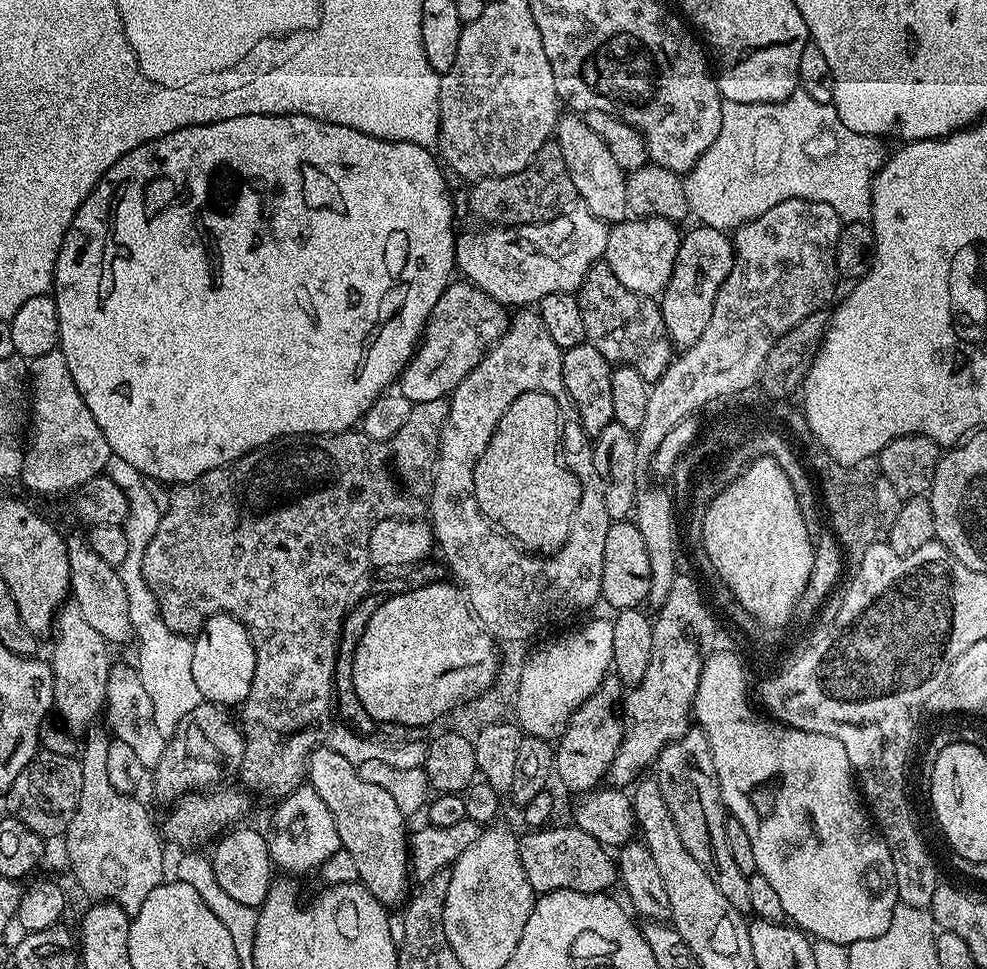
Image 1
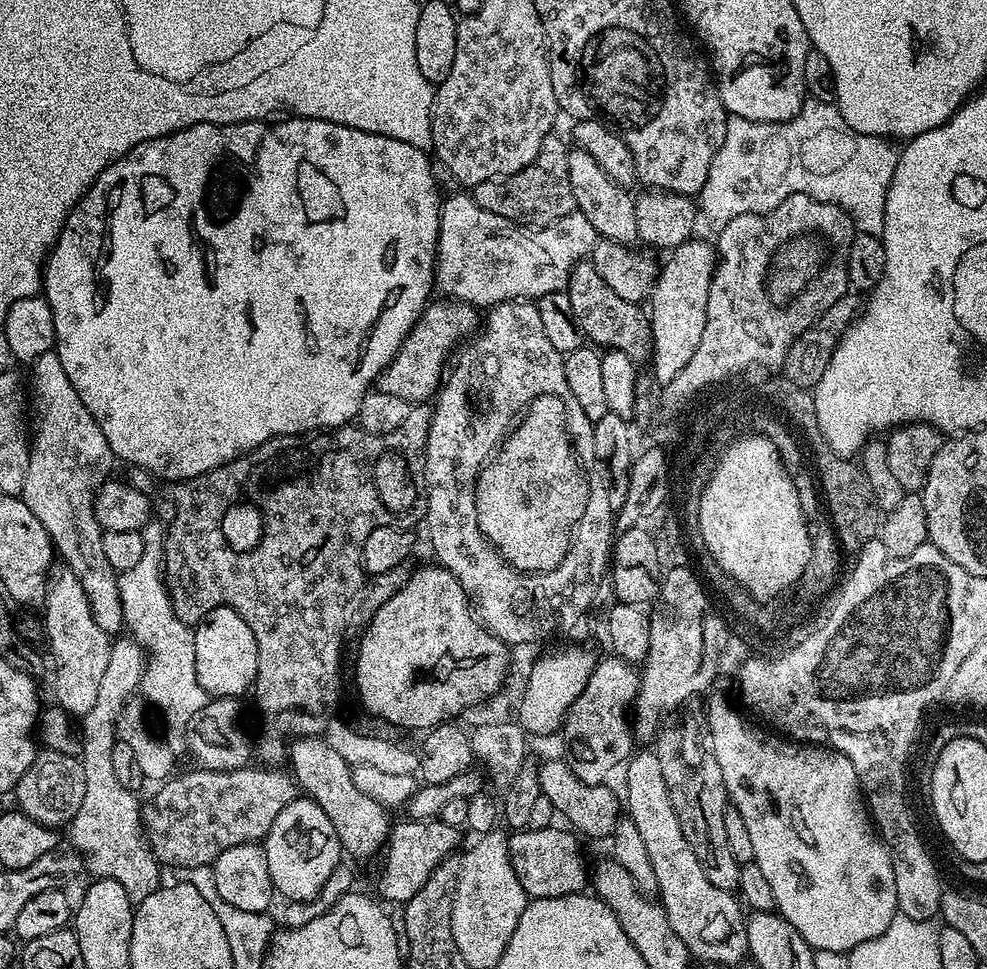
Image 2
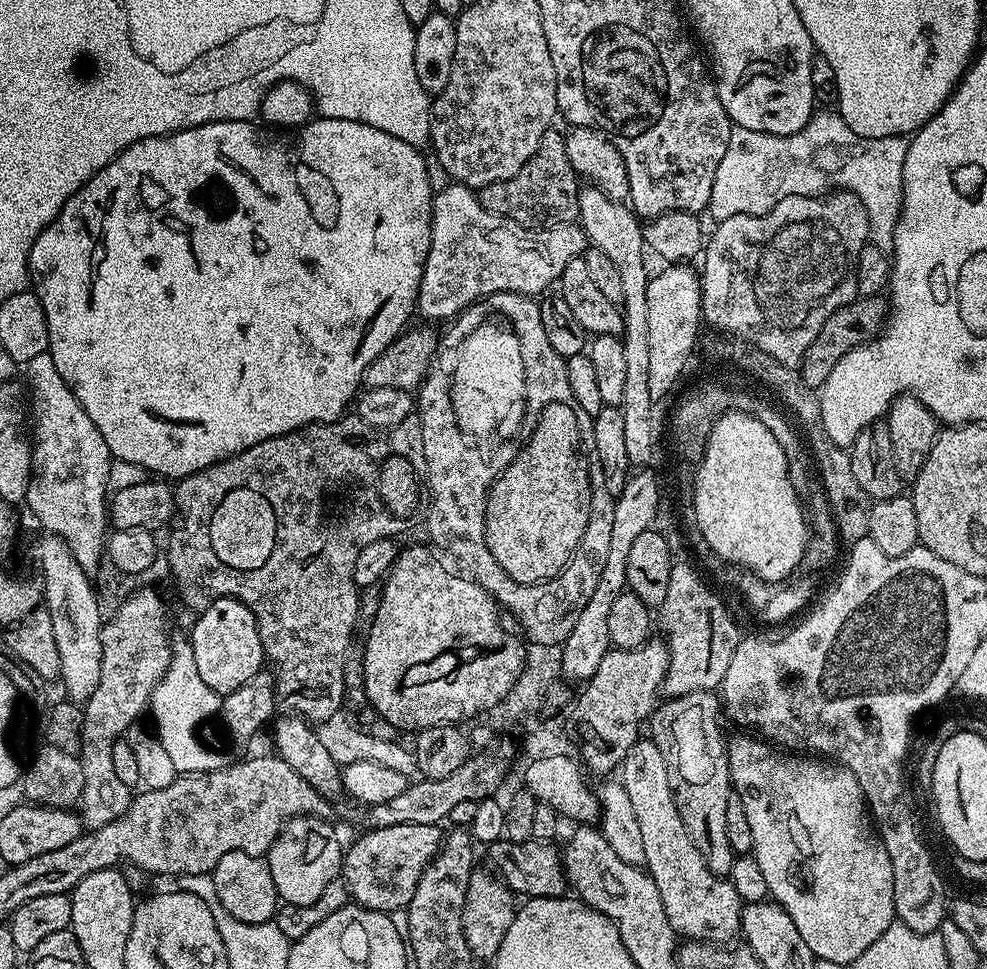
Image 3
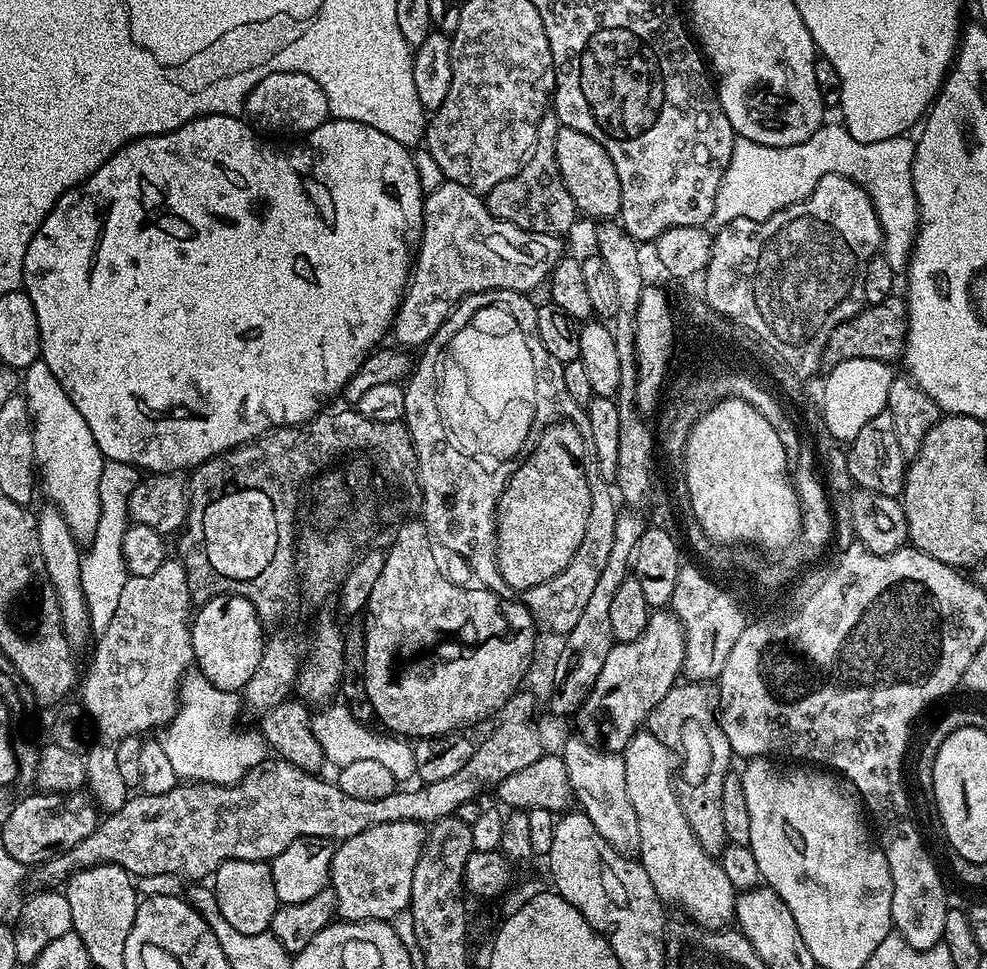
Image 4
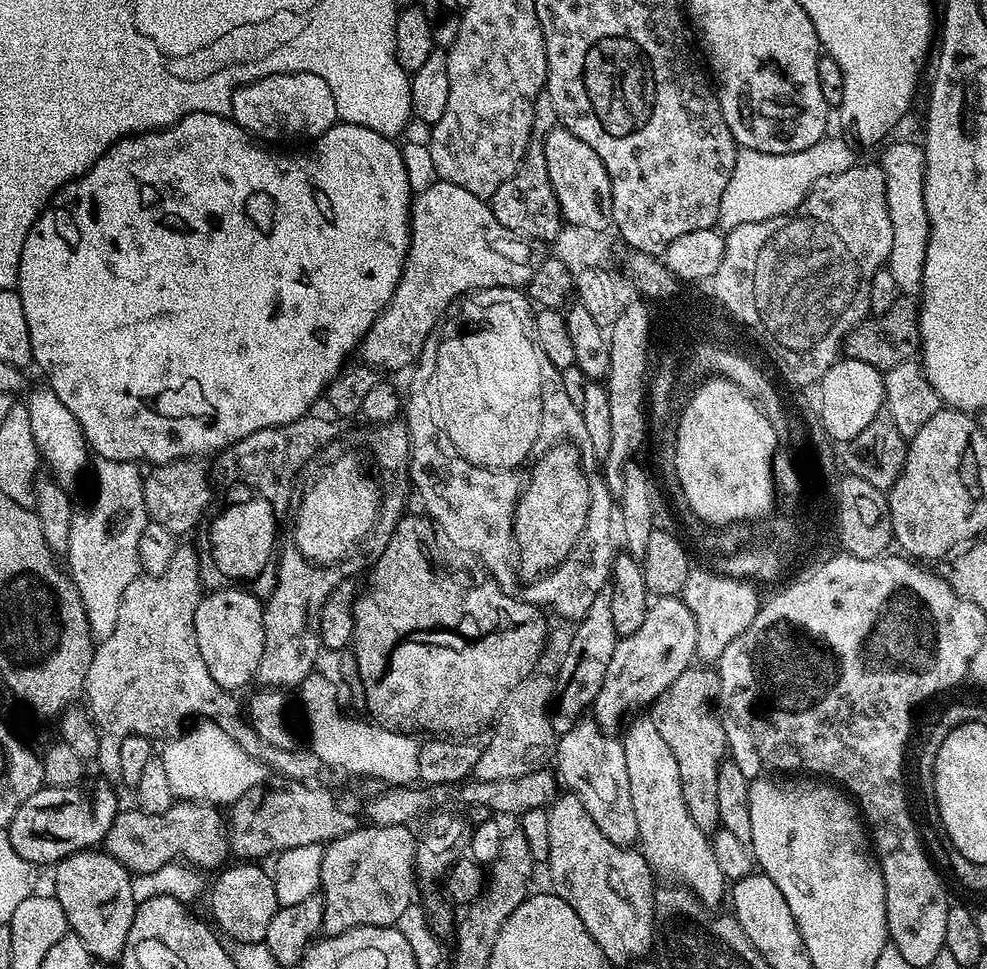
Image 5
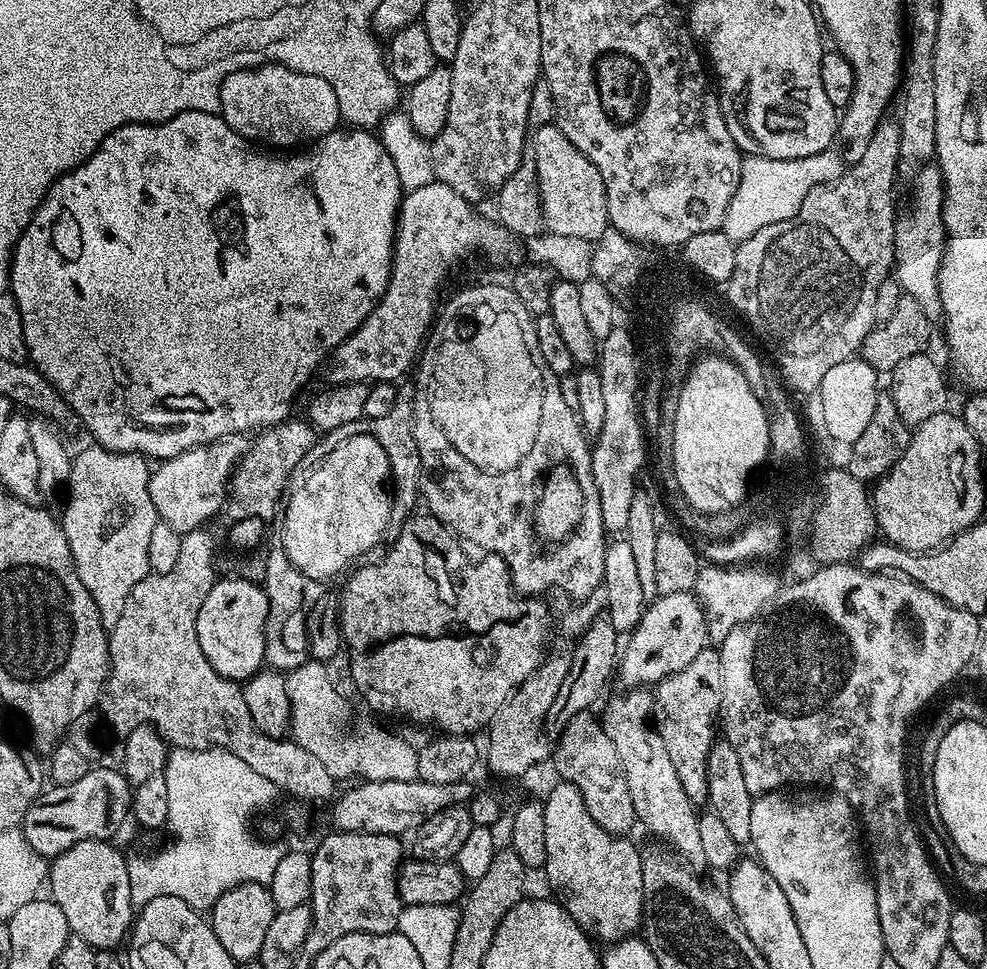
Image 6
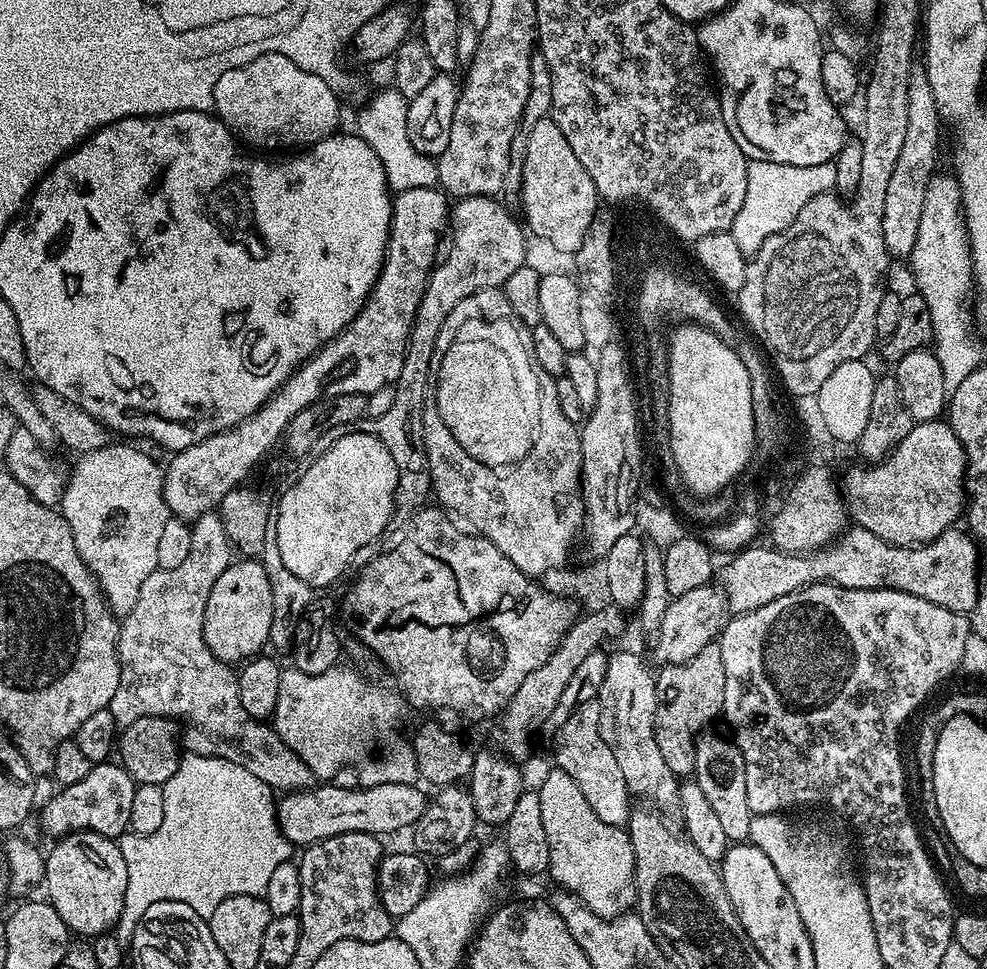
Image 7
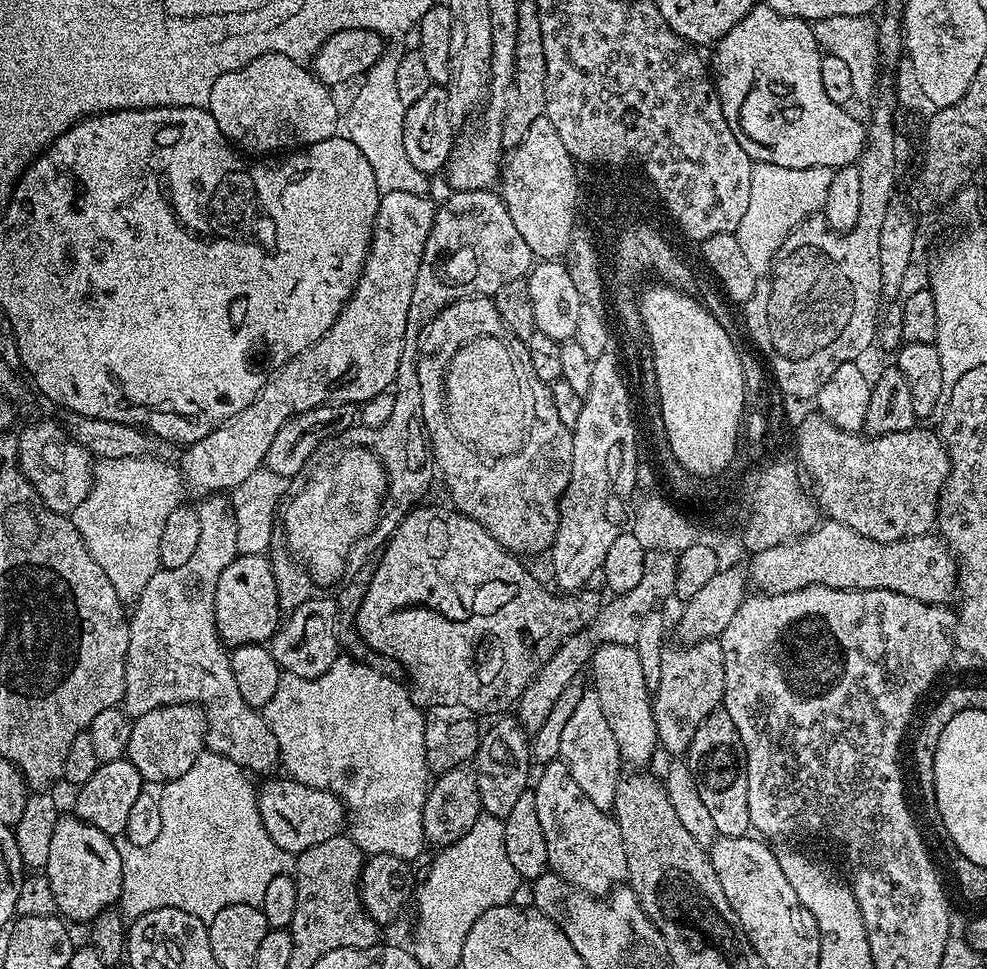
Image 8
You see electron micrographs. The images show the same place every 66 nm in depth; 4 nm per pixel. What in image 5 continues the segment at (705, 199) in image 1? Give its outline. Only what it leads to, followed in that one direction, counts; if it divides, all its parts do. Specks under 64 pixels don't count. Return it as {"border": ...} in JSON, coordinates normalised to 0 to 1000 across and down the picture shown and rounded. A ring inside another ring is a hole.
{"border":[[[836,142],[825,147],[825,151],[817,155],[800,159],[772,159],[768,155],[750,153],[746,158],[740,188],[736,188],[736,196],[732,196],[728,234],[734,237],[747,235],[803,219],[829,184],[849,180],[868,168],[869,161],[863,158],[864,150],[855,144]],[[916,144],[913,149],[904,149],[896,157],[894,164],[896,185],[900,187],[900,217],[902,229],[906,233],[906,254],[902,254],[899,277],[906,283],[906,291],[910,291],[913,302],[928,303],[933,300],[936,287],[936,267],[940,253],[940,222],[936,207],[936,154],[931,148],[923,149]]]}

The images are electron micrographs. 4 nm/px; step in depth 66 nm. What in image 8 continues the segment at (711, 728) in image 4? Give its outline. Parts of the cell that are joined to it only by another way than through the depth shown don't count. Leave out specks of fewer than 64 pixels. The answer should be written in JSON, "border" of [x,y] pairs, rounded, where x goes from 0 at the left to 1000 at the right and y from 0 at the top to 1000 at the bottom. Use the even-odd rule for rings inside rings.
{"border":[[[728,659],[708,660],[706,665],[686,664],[686,669],[674,668],[671,675],[670,700],[661,719],[661,736],[665,750],[665,763],[668,771],[673,772],[681,782],[689,782],[696,777],[699,766],[703,766],[703,757],[707,757],[707,749],[711,749],[714,741],[724,731],[734,725],[734,709],[736,708],[736,687],[732,679],[732,667]]]}

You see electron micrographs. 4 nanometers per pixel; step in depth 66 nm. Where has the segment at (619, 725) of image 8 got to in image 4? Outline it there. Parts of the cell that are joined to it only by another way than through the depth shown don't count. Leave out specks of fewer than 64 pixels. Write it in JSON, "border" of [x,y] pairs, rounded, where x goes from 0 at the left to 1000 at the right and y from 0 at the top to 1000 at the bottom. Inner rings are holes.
{"border":[[[649,753],[638,762],[630,779],[634,786],[634,816],[638,818],[642,840],[646,840],[646,858],[650,861],[646,886],[655,902],[659,902],[667,927],[677,935],[686,933],[696,948],[711,958],[737,959],[746,943],[748,922],[740,914],[740,906],[736,906],[728,886],[707,873],[707,865],[703,865],[703,857],[699,857],[699,848],[691,840],[685,822],[680,774],[671,770],[661,755]]]}

